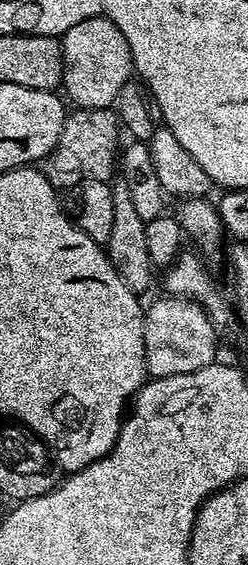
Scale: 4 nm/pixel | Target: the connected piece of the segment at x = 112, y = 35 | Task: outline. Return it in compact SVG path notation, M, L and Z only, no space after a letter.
M105 17L82 19L62 34L64 47L63 92L73 106L82 109L106 109L115 106L116 96L134 73L126 35Z

